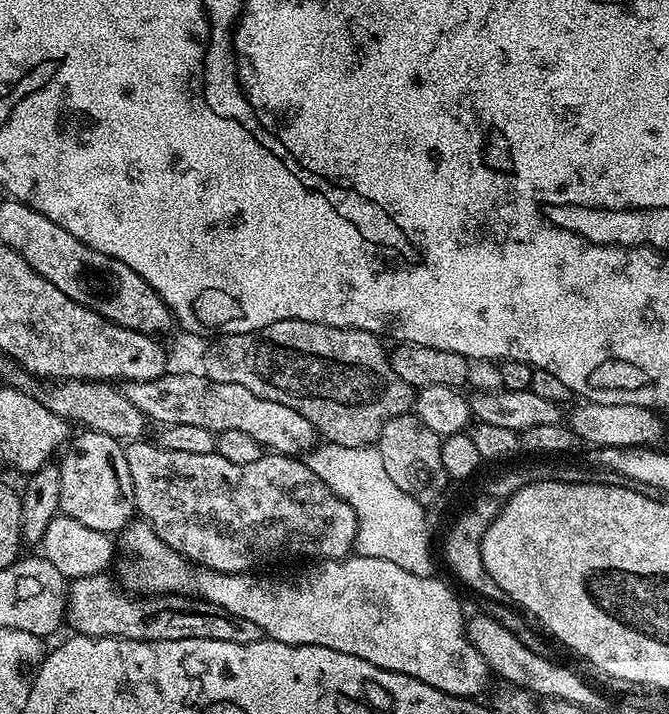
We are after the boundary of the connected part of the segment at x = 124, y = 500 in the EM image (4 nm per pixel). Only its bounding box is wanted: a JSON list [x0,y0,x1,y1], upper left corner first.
[58,430,136,534]

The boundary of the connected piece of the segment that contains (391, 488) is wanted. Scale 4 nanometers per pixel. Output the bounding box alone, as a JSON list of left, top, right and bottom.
[306,442,433,575]

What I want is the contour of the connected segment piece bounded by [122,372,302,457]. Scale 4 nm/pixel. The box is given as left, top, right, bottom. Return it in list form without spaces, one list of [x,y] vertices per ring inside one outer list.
[[[168,372],[150,382],[125,380],[122,391],[138,410],[149,420],[157,420],[157,425],[181,424],[182,426],[206,426],[211,432],[222,430],[242,430],[250,434],[265,449],[276,454],[299,457],[300,419],[298,410],[282,406],[282,402],[270,402],[270,398],[258,398],[246,386],[234,386],[230,382],[214,382],[209,376],[198,377],[191,374]]]

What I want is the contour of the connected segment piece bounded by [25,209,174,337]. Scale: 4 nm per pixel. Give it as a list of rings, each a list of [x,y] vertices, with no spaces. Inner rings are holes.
[[[32,209],[32,256],[28,256],[25,261],[35,272],[42,274],[42,278],[46,278],[46,282],[54,282],[54,286],[58,286],[58,290],[62,290],[62,294],[66,294],[66,298],[74,298],[74,302],[78,302],[83,308],[89,308],[102,314],[102,318],[106,318],[118,326],[154,337],[159,337],[160,332],[166,331],[170,326],[173,327],[172,312],[166,306],[166,302],[162,302],[162,298],[157,292],[138,274],[134,274],[134,270],[130,270],[130,266],[126,266],[126,262],[122,262],[118,258],[110,258],[106,254],[86,246],[78,238],[74,238],[74,234],[70,234],[70,230],[62,230],[62,226],[58,226],[58,222],[50,222],[50,218],[46,218],[41,212],[34,209]]]

